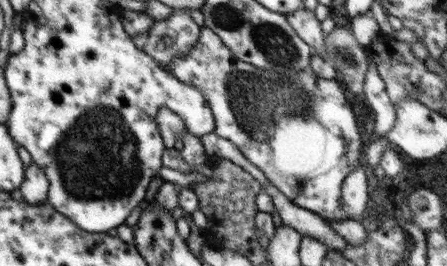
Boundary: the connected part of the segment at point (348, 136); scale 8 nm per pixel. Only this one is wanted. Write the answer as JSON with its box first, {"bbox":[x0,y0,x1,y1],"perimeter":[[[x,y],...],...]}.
{"bbox":[170,26,367,221],"perimeter":[[[206,26],[201,28],[198,43],[189,53],[175,57],[170,67],[174,77],[186,85],[197,86],[205,94],[215,119],[213,132],[234,143],[286,198],[326,221],[350,220],[340,202],[342,183],[356,169],[367,167],[367,163],[356,116],[346,99],[345,87],[338,78],[322,79],[310,69],[290,76],[260,69],[238,58]]]}

